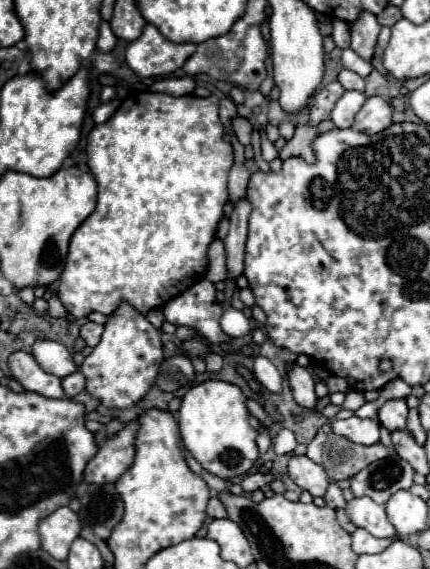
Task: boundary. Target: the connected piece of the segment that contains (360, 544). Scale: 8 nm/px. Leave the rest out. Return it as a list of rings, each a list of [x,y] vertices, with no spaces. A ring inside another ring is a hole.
[[[357,529],[353,533],[353,551],[355,553],[381,553],[385,551],[389,545],[393,543],[393,539],[379,539],[373,537],[369,531],[365,529]]]

